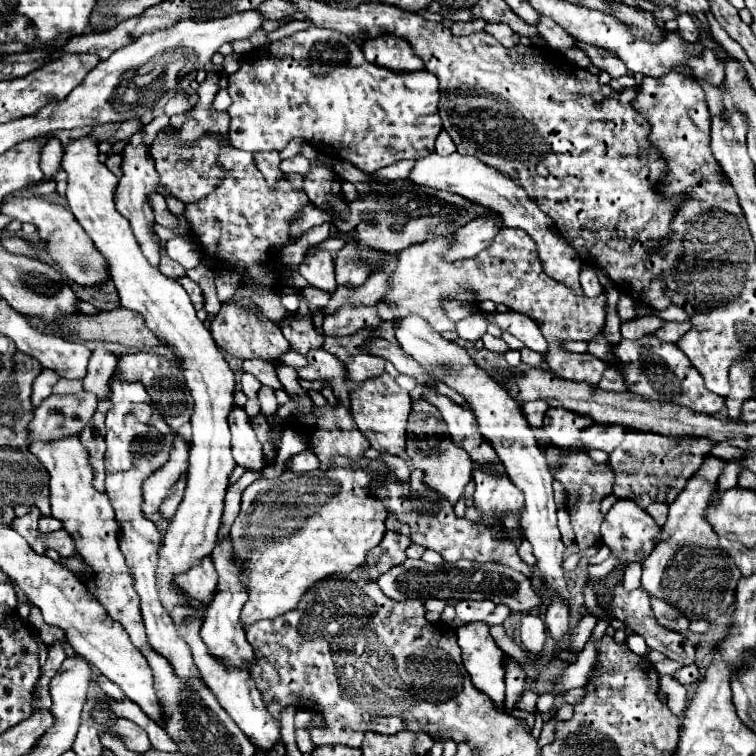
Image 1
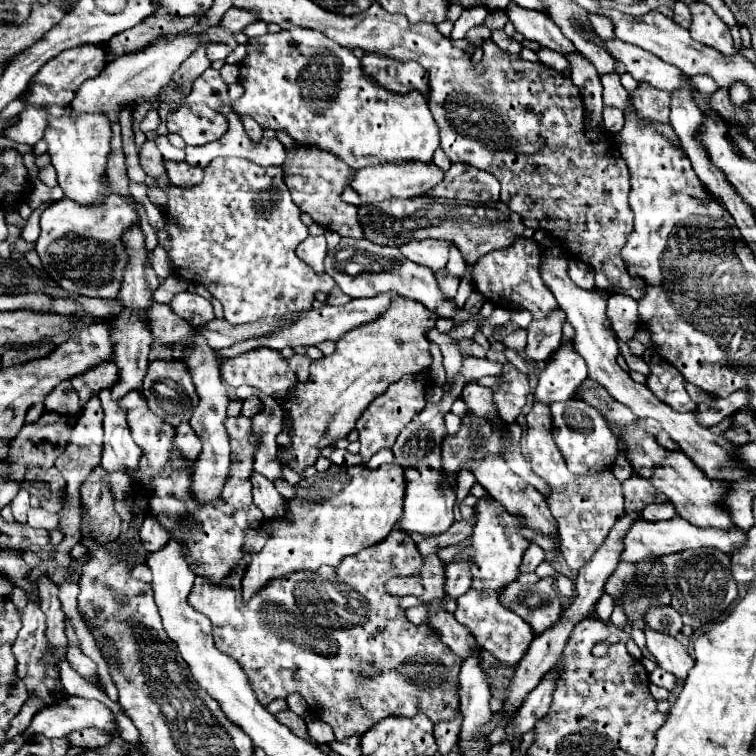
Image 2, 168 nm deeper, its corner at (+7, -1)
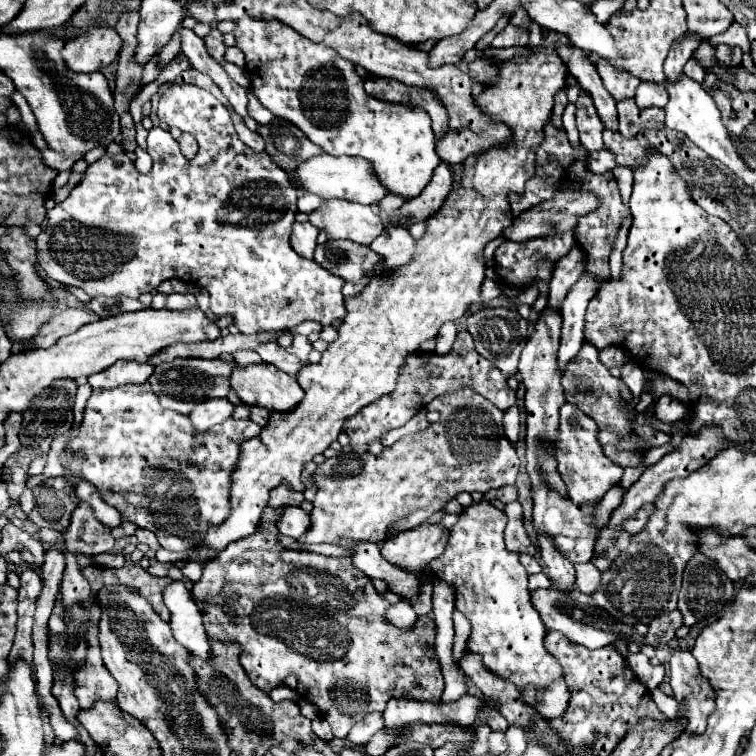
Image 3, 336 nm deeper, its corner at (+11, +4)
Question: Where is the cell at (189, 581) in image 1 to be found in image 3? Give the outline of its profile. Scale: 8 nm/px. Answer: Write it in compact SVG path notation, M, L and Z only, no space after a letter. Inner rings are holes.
M266 506L264 508L264 514L262 514L262 524L260 528L248 536L248 538L242 538L242 540L236 540L232 544L228 544L228 548L224 548L212 562L204 564L204 574L202 574L202 580L194 584L194 596L198 600L202 600L206 604L206 610L202 614L202 620L204 620L204 628L208 632L210 638L216 638L216 640L222 640L222 642L238 642L242 646L242 654L240 654L240 662L244 666L244 670L248 672L252 684L260 690L266 690L270 692L272 688L280 686L282 680L288 676L288 674L296 674L298 678L298 694L306 700L310 700L318 710L320 714L324 714L324 720L330 722L332 726L332 734L336 738L346 738L350 728L360 722L366 714L370 712L382 712L386 708L386 702L390 698L414 698L414 700L428 700L428 702L440 702L440 696L444 692L444 676L440 672L440 666L438 662L430 660L426 656L426 644L434 644L434 626L432 626L432 620L430 618L420 618L418 620L418 626L414 630L398 630L394 626L390 626L386 620L384 620L384 612L386 608L390 606L390 602L386 602L378 592L376 588L372 586L372 580L366 576L366 574L360 574L360 570L356 570L356 566L352 566L352 562L348 562L348 558L332 558L332 556L325 556L321 554L308 554L308 552L299 552L297 550L285 548L280 546L278 542L278 528L276 528L276 520L278 520L278 508L274 506ZM224 592L238 592L240 598L238 600L226 600L222 594ZM228 602L236 612L238 612L238 618L236 622L232 622L224 612L222 612L222 604ZM320 632L328 632L328 638ZM332 710L338 710L338 716L328 716Z

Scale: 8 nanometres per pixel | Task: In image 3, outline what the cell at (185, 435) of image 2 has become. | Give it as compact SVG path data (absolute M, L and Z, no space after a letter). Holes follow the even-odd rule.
M210 398L208 402L202 402L194 408L190 414L190 420L198 432L210 430L212 426L224 422L234 412L234 406L228 398Z

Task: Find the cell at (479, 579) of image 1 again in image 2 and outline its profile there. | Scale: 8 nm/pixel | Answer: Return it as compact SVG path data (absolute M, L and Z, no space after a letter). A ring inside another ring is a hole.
M546 577L530 587L512 581L504 587L504 591L500 591L500 603L530 623L536 633L542 633L556 623L562 613L560 597L552 589L552 577Z

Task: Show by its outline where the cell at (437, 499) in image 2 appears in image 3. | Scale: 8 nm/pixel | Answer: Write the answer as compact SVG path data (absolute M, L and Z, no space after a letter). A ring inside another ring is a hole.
M418 526L408 532L398 532L390 536L382 544L382 556L394 564L396 568L402 568L418 578L418 584L424 584L430 580L426 576L428 564L444 552L448 540L448 530L440 526Z

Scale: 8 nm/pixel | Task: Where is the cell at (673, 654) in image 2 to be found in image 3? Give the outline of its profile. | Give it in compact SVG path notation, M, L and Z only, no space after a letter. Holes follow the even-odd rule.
M678 652L678 656L670 662L670 686L674 690L674 698L682 702L686 698L686 718L688 726L686 734L702 734L704 722L714 708L716 692L712 692L710 684L700 676L696 660L690 652Z

